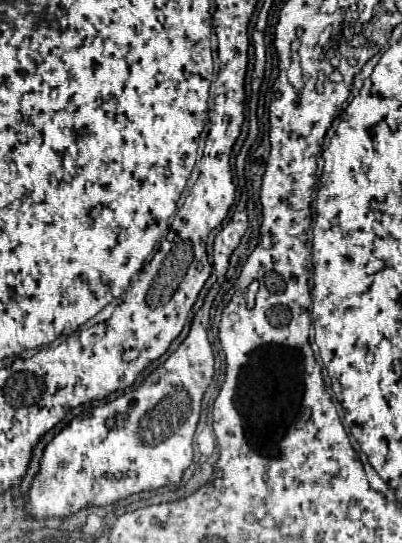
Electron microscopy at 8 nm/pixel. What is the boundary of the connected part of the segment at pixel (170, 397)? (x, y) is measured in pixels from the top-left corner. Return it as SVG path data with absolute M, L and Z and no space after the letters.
M209 300L205 302L205 306L201 310L197 310L197 314L193 316L193 322L191 322L191 330L187 334L187 338L181 342L181 346L163 362L163 365L153 370L139 388L131 388L127 390L125 394L117 396L115 400L111 402L105 402L105 404L97 404L93 406L87 414L71 420L69 426L65 426L47 446L45 446L45 452L43 452L43 460L41 460L41 470L39 470L39 476L35 478L31 490L29 490L29 504L27 504L27 510L35 516L35 518L45 518L45 516L57 516L57 518L63 518L63 516L69 516L85 506L105 506L105 504L113 504L121 498L127 498L131 494L137 494L137 492L143 492L143 490L157 490L161 486L169 486L169 484L177 484L183 476L183 472L189 468L191 460L193 460L193 434L195 434L195 428L197 428L197 422L199 422L199 414L201 414L201 398L209 386L209 382L213 380L213 352L211 352L211 344L209 344L209 338L207 338L207 326L209 326Z

